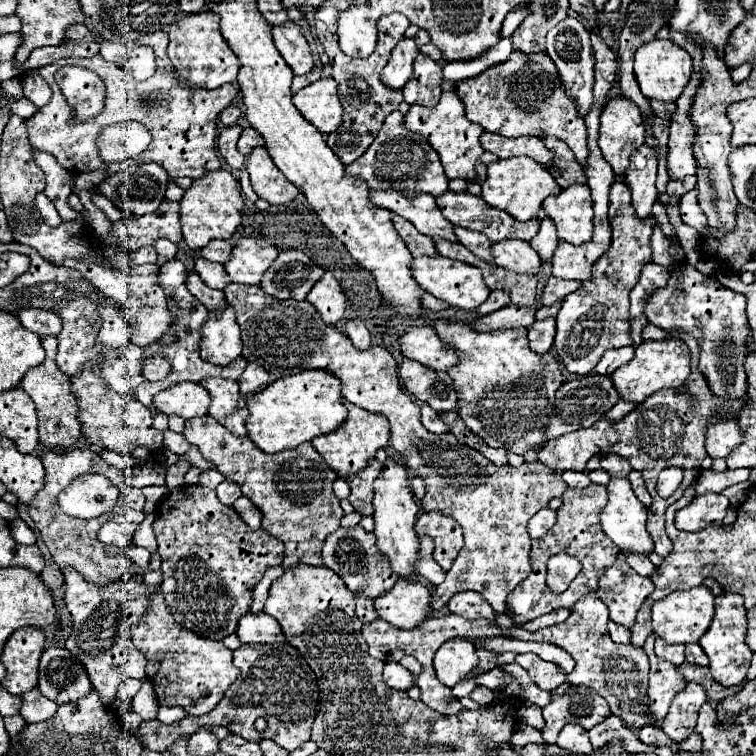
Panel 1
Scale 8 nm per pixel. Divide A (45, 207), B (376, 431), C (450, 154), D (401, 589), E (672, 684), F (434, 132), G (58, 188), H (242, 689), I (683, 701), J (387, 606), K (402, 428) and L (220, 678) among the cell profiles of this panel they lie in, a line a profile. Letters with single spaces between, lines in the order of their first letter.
A
B
C F
D J
E
G
H
I
K
L

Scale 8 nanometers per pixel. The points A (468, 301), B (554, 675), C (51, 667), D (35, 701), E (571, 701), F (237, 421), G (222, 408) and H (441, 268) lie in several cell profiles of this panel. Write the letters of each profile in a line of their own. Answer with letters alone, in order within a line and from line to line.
A H
B
C
D
E
F
G

